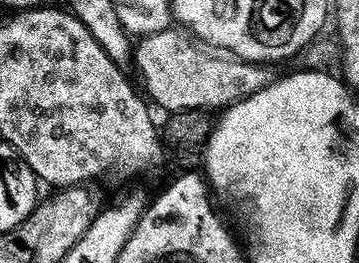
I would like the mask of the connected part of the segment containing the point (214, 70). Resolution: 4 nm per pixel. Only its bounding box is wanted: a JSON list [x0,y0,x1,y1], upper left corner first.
[135,28,273,114]

